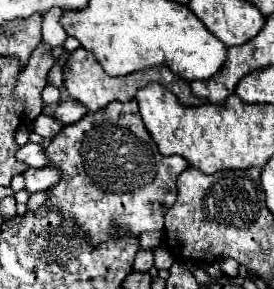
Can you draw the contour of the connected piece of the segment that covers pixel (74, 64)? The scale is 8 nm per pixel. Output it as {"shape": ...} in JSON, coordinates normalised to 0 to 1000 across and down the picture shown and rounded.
{"shape":[[[285,166],[277,180],[263,180],[255,194],[248,194],[248,215],[241,215],[241,235],[234,235],[234,298],[241,298],[241,318],[255,325],[255,339],[263,346],[277,346],[277,353],[292,353],[321,388],[358,388],[365,374],[380,374],[394,353],[416,353],[416,346],[431,346],[431,353],[467,353],[467,346],[482,346],[489,339],[489,325],[511,311],[511,304],[526,304],[533,291],[547,291],[547,284],[584,284],[591,298],[606,298],[606,304],[628,304],[628,318],[650,332],[650,346],[657,346],[657,360],[664,367],[723,367],[730,353],[745,353],[745,346],[730,346],[730,339],[715,339],[701,318],[693,318],[693,298],[686,298],[686,284],[672,284],[664,270],[650,270],[642,256],[628,256],[606,228],[569,228],[569,235],[540,235],[540,242],[518,242],[518,249],[489,249],[489,256],[467,256],[467,263],[438,263],[438,270],[401,270],[401,263],[387,263],[387,249],[365,235],[365,221],[350,215],[350,201],[321,180],[321,173],[307,173],[307,166]]]}

